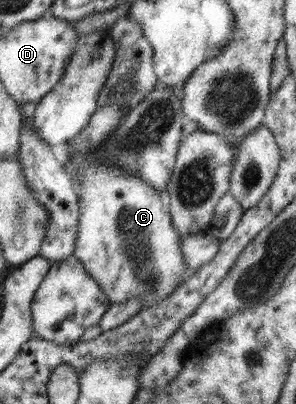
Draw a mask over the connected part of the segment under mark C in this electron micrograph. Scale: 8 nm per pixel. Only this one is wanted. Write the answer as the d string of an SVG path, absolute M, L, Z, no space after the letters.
M108 96L101 97L88 125L68 142L68 162L64 166L73 173L74 181L79 185L79 198L81 199L77 227L78 239L76 239L73 257L82 263L86 273L97 282L111 304L126 304L131 297L139 297L144 306L143 309L146 309L172 295L173 291L186 282L189 273L184 267L184 259L180 253L180 233L171 222L167 205L162 203L159 193L149 186L140 174L129 174L114 164L109 166L99 162L91 154L103 146L132 108L119 106L106 98Z

